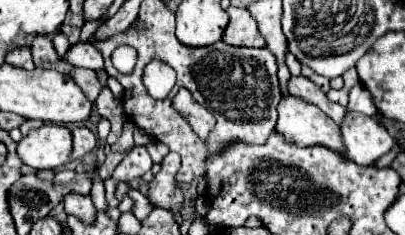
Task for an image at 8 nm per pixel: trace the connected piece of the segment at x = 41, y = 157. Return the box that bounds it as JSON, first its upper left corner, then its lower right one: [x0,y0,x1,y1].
[18,123,72,169]

